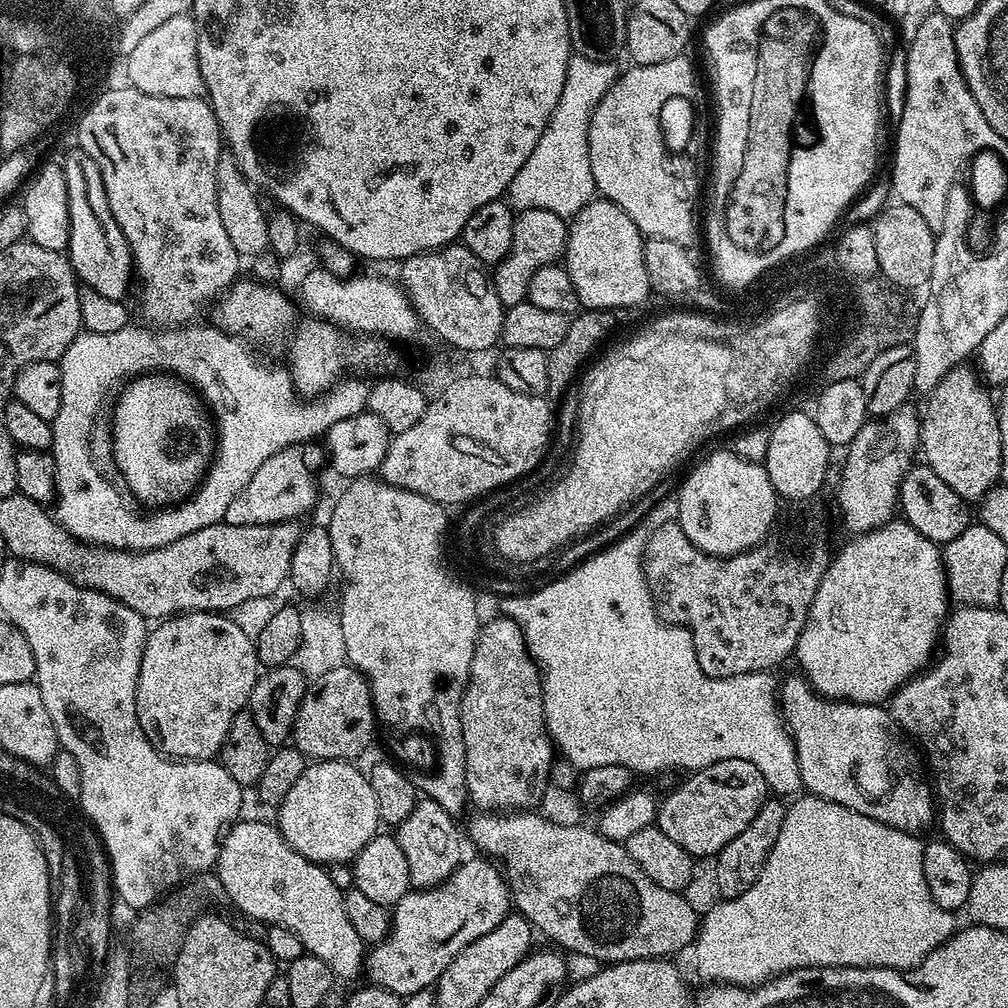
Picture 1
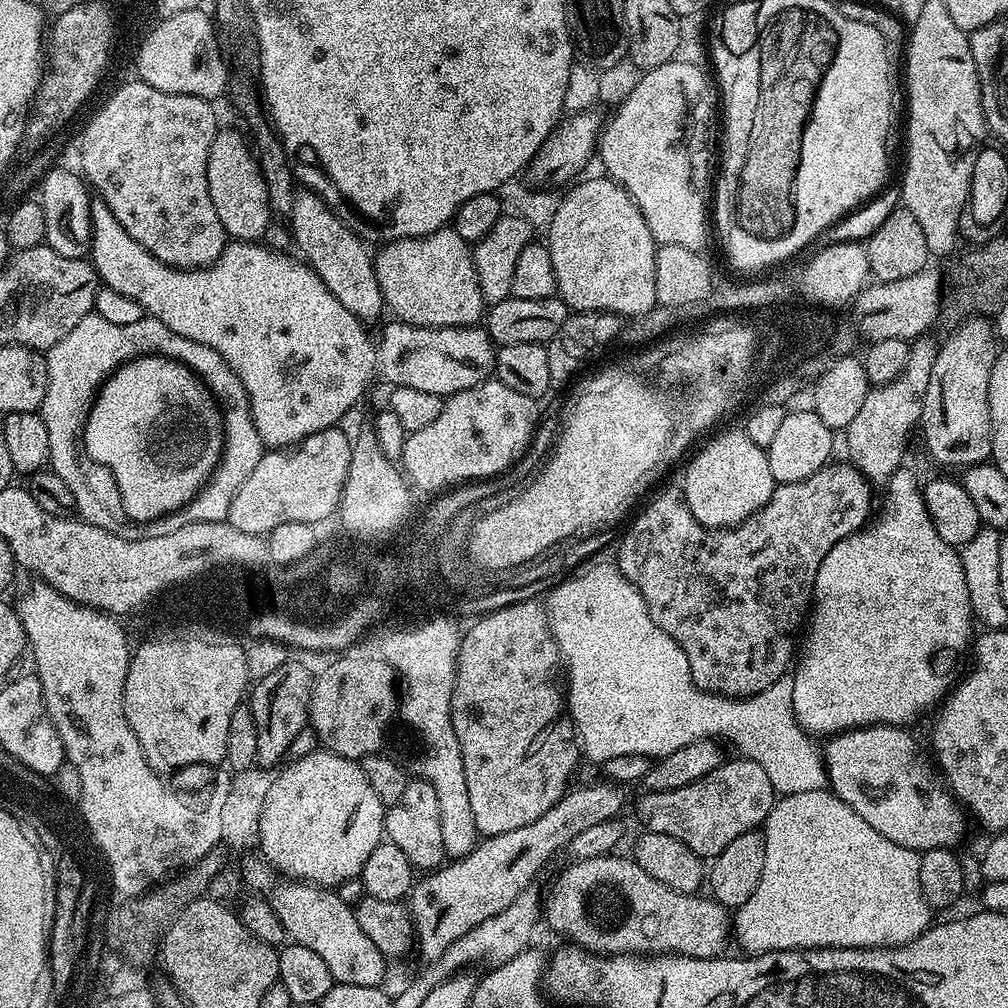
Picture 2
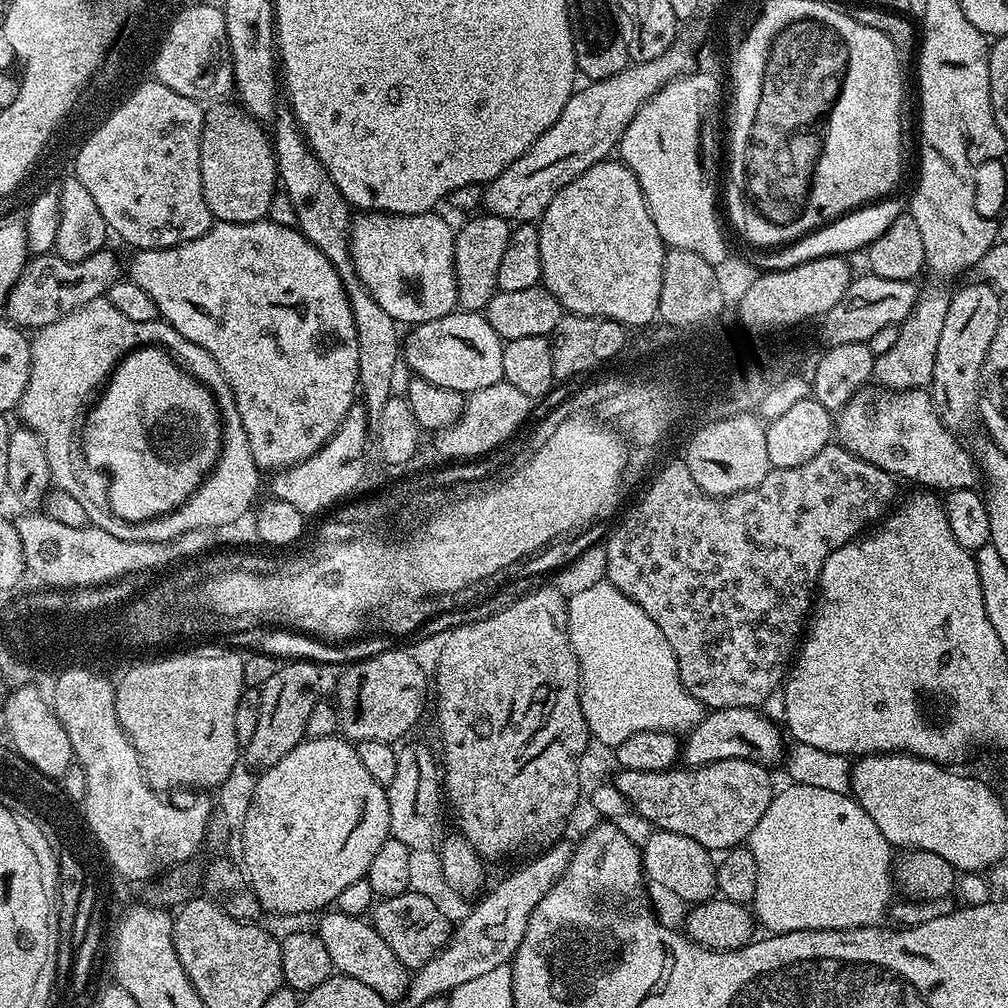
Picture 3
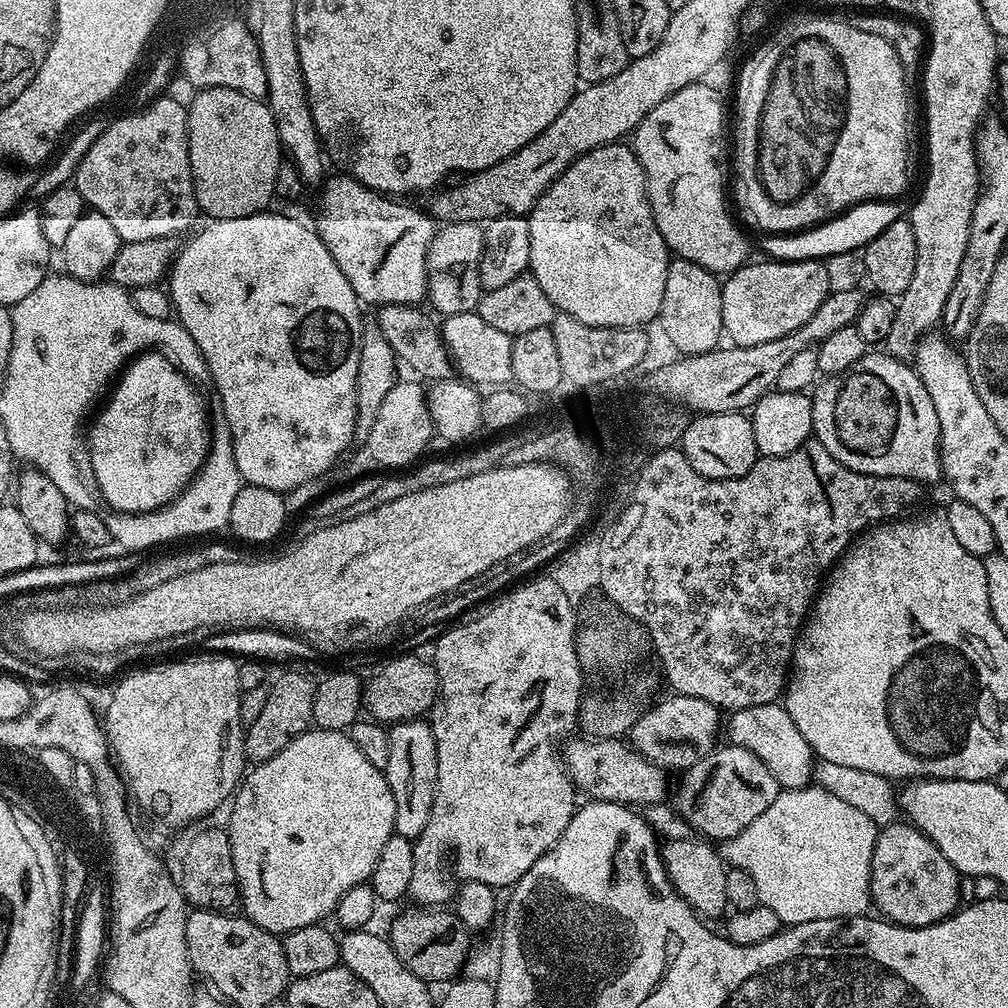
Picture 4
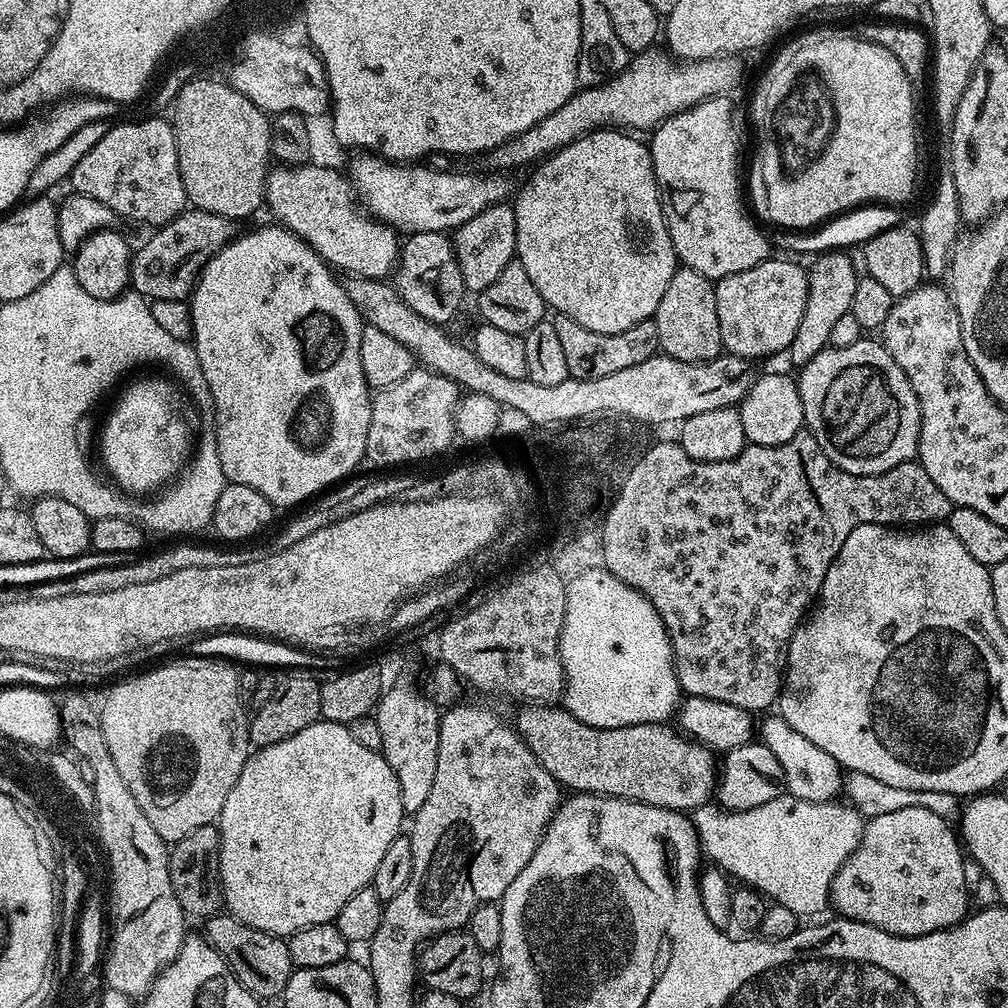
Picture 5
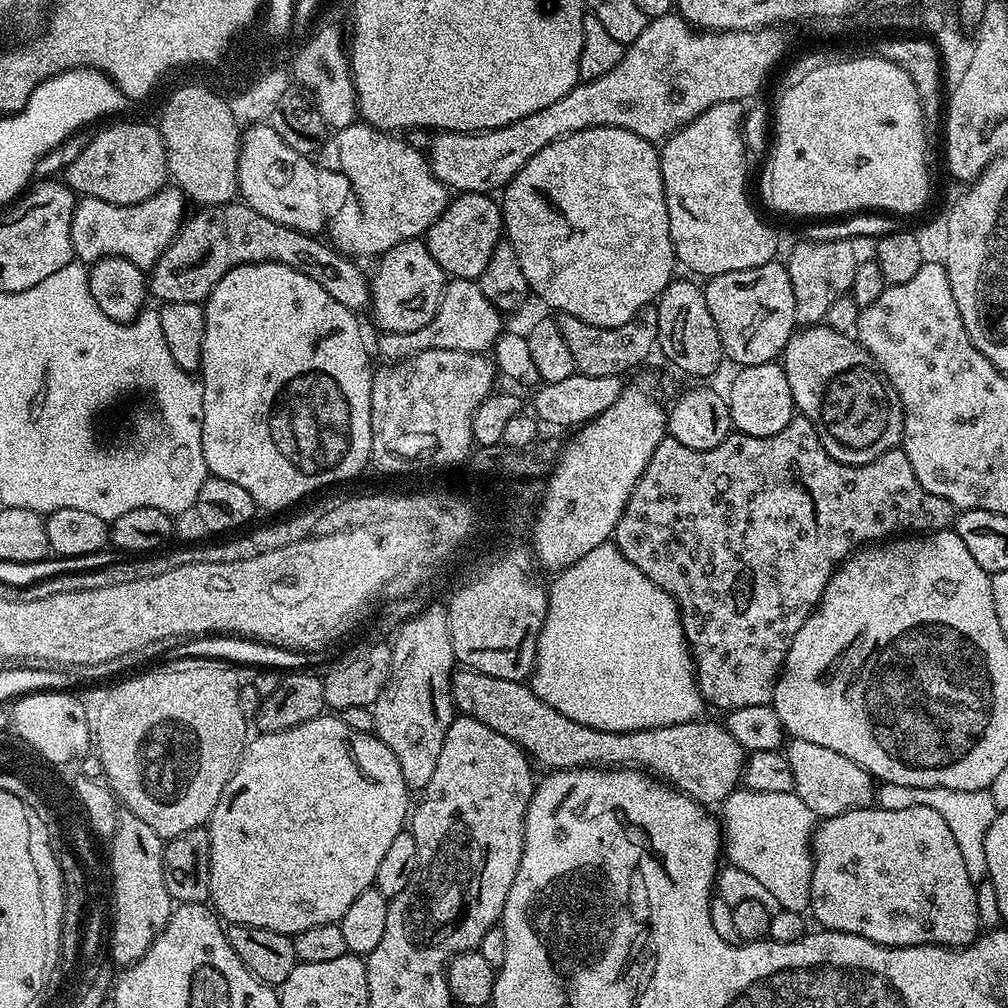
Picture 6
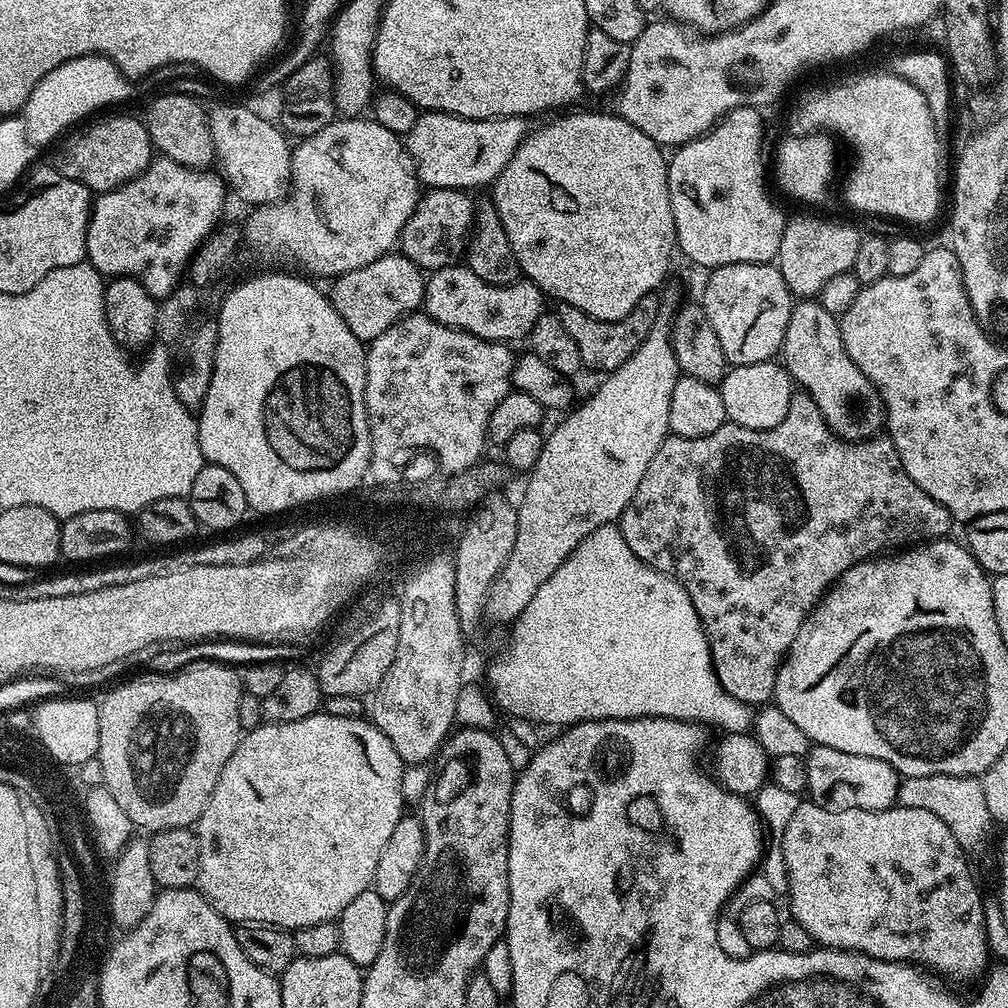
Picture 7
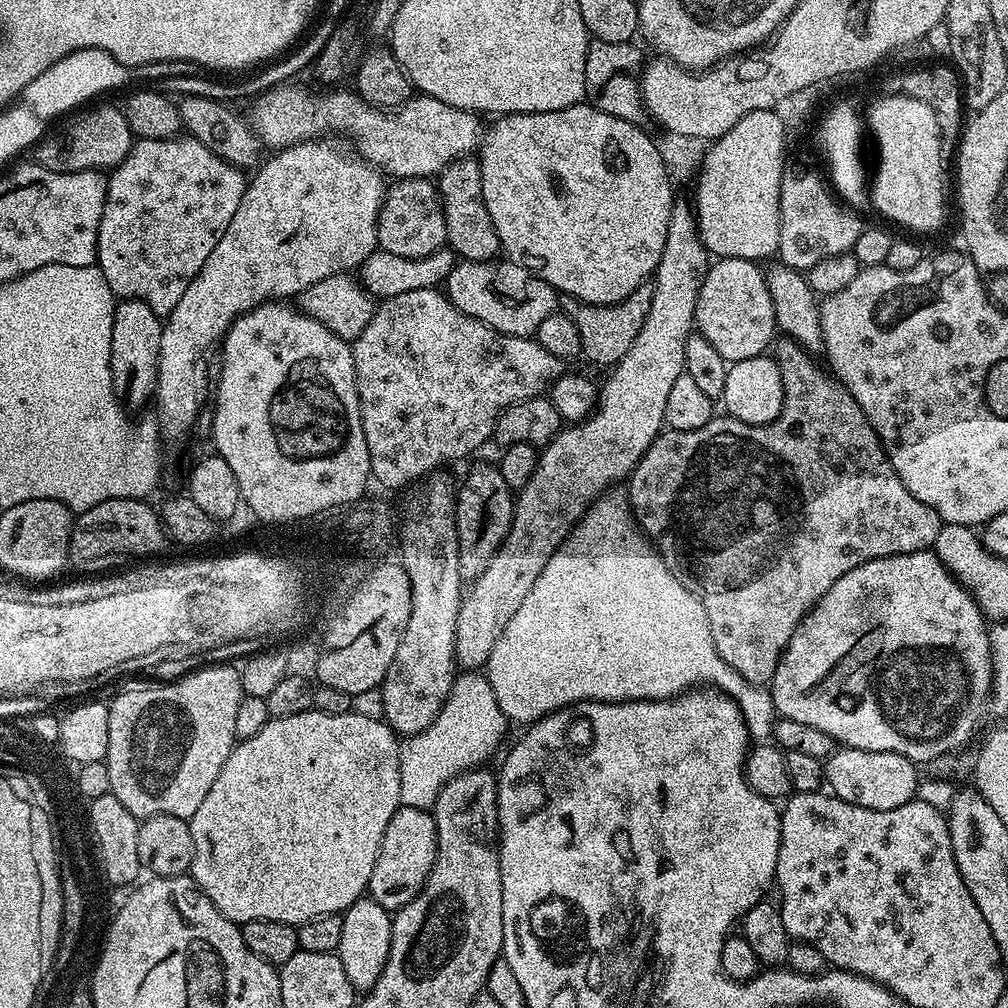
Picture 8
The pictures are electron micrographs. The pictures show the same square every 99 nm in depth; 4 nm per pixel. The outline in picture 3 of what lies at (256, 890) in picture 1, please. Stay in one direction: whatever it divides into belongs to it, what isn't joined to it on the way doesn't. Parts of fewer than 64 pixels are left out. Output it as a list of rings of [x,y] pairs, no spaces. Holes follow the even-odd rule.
[[[335,910],[325,911],[320,918],[318,935],[322,938],[322,946],[326,946],[330,953],[333,969],[339,975],[358,978],[358,982],[370,986],[370,990],[374,990],[374,994],[381,996],[385,1002],[403,998],[410,979],[409,969],[404,967],[398,954],[394,954],[394,950],[386,946],[382,934],[378,934],[378,930],[367,919]]]

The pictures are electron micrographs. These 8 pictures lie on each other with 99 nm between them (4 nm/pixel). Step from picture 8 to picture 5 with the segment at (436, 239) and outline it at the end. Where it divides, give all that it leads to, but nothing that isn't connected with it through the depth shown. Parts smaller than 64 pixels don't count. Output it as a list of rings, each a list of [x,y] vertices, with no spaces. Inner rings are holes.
[[[509,203],[492,204],[481,214],[455,229],[452,236],[456,260],[462,270],[465,289],[478,294],[497,280],[508,264],[513,263],[517,244],[517,218],[515,209]]]

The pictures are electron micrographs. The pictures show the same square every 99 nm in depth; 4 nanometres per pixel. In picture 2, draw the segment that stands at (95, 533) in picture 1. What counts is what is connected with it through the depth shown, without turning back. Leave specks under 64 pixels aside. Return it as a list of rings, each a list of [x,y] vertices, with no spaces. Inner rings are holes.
[[[85,314],[82,322],[78,322],[78,326],[70,330],[66,338],[62,338],[62,342],[58,342],[46,353],[48,385],[46,398],[41,402],[38,411],[46,422],[46,434],[50,434],[48,458],[51,471],[56,472],[58,478],[66,482],[66,486],[70,486],[70,494],[74,494],[79,519],[102,530],[119,532],[128,540],[170,534],[170,530],[178,530],[190,522],[227,520],[230,502],[234,502],[238,486],[242,486],[242,482],[250,478],[250,470],[258,466],[262,455],[260,435],[247,415],[236,416],[232,421],[230,419],[227,421],[228,441],[223,445],[220,462],[208,483],[197,492],[196,497],[190,500],[185,508],[175,509],[169,516],[161,516],[147,522],[133,522],[125,514],[124,499],[112,472],[108,468],[103,468],[101,464],[93,464],[82,451],[84,424],[92,412],[92,404],[100,387],[120,365],[129,363],[138,356],[168,356],[209,381],[224,380],[220,384],[222,391],[237,391],[238,384],[233,379],[232,369],[217,352],[210,350],[210,346],[202,346],[202,342],[182,338],[182,334],[174,334],[174,330],[151,318],[130,322],[130,326],[114,326],[114,322],[106,322],[106,318]]]

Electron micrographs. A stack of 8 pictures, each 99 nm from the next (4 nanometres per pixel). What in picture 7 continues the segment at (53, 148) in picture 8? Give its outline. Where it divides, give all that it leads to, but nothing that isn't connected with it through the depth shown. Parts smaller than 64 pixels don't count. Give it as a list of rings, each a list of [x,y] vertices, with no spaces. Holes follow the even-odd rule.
[[[108,116],[105,120],[93,119],[91,122],[85,123],[84,129],[73,131],[68,141],[64,144],[64,149],[60,152],[60,161],[58,167],[61,174],[66,178],[74,178],[81,180],[93,194],[109,192],[118,186],[122,186],[126,182],[130,182],[138,174],[142,174],[148,169],[149,164],[154,159],[154,149],[152,139],[148,133],[148,127],[144,124],[143,119],[132,116]]]

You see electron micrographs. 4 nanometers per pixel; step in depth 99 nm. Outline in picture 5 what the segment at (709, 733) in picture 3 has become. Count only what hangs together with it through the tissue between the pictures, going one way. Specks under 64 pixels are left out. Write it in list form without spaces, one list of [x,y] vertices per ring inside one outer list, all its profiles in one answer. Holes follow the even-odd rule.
[[[779,714],[773,716],[765,715],[764,721],[759,721],[758,736],[767,748],[774,753],[774,758],[782,766],[784,775],[784,786],[787,795],[797,796],[800,800],[806,802],[832,802],[841,795],[844,786],[844,776],[838,762],[826,754],[826,750],[818,750],[810,738],[805,738],[798,734],[798,730],[791,728],[784,717]]]

